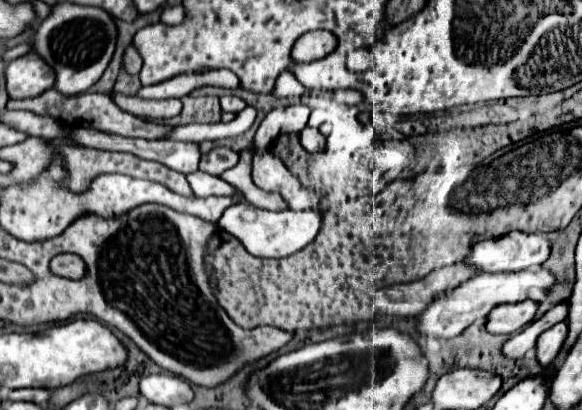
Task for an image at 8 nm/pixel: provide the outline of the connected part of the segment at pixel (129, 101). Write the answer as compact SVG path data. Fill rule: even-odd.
M109 93L109 97L117 103L117 107L125 109L127 113L139 119L171 119L181 113L179 99L165 99L165 101L147 101L139 99L137 95L127 97L121 93Z

